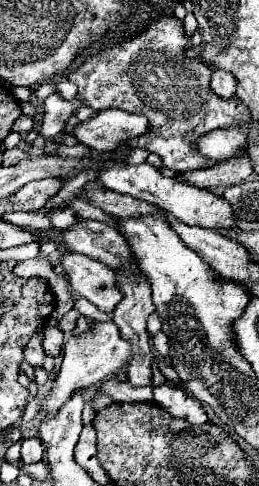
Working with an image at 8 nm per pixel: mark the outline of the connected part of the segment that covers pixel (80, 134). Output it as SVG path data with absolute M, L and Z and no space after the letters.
M103 110L95 118L81 122L75 128L75 136L91 150L113 152L119 146L125 146L129 140L147 134L149 130L151 124L143 114Z

